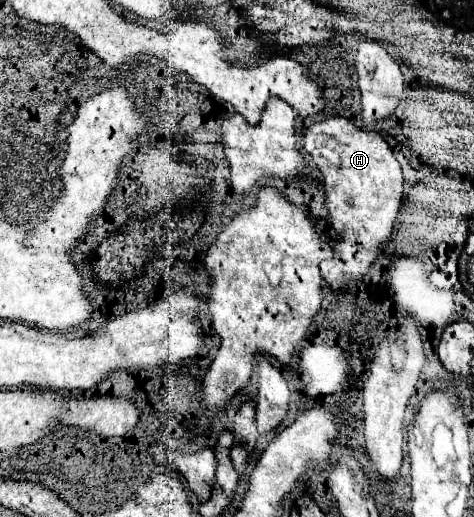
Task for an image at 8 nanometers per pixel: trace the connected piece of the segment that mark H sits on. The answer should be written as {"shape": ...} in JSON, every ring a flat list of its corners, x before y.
{"shape":[[340,115,312,123,302,135,302,145,322,173,326,209,338,235,330,267,322,269,324,277,332,289,354,289,392,233,404,197,400,163,380,133,364,131]]}

